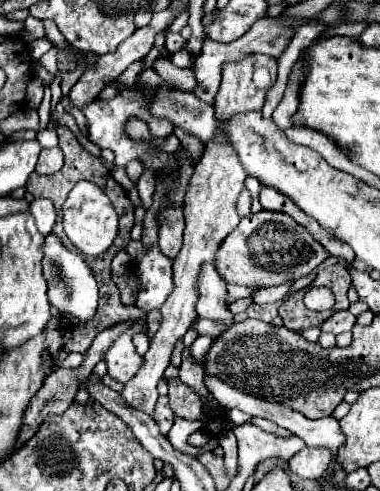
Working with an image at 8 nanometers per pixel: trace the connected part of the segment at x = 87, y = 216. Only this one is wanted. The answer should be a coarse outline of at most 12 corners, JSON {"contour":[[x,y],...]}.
{"contour":[[77,182],[63,204],[63,228],[89,256],[118,231],[111,200],[93,182]]}

